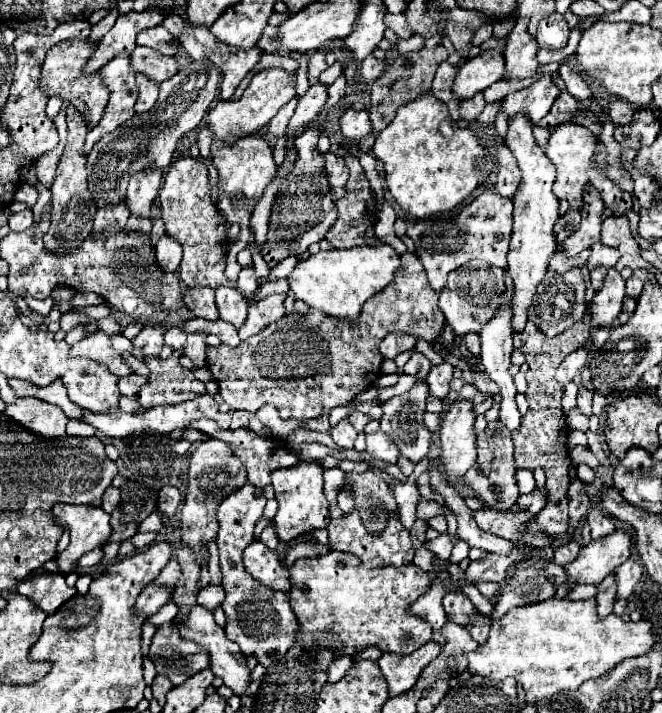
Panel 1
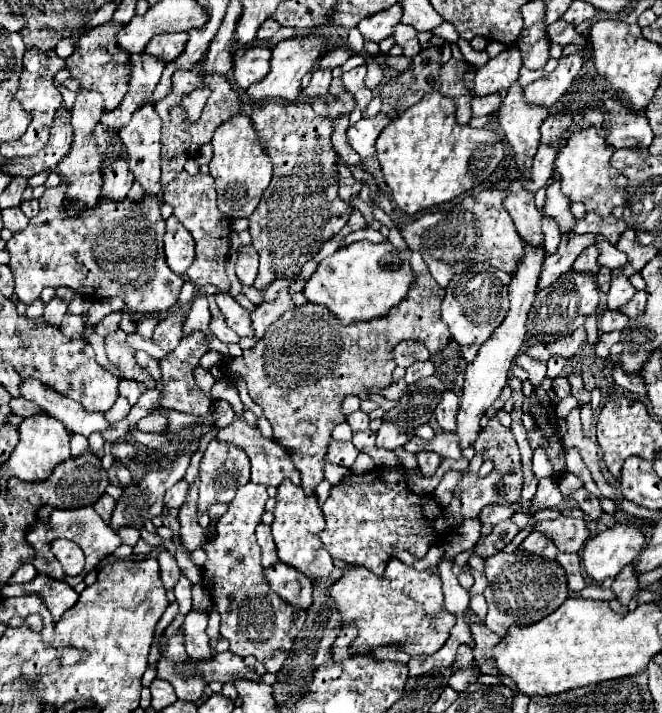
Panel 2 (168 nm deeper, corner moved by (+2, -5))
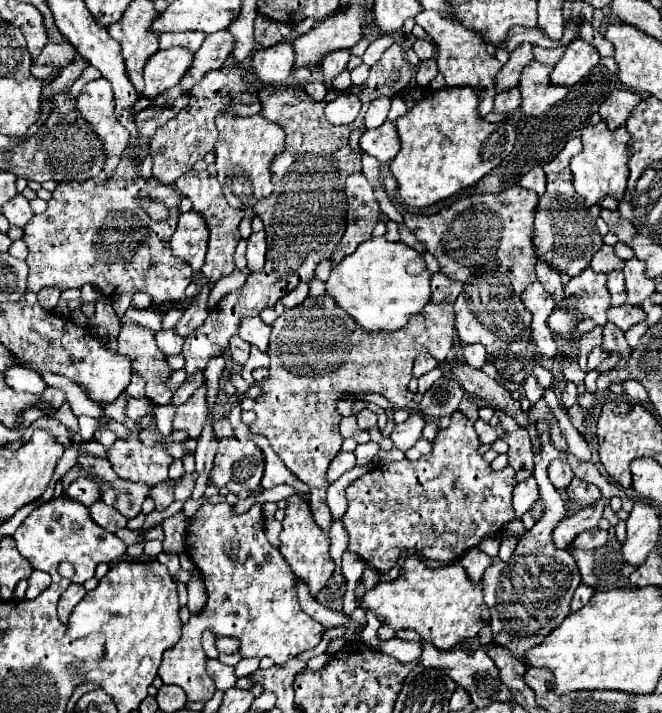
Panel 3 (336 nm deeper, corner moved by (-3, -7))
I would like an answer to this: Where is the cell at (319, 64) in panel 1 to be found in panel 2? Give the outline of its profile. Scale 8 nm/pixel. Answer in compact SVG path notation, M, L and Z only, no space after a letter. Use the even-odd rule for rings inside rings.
M338 47L338 49L334 49L334 51L330 51L330 53L326 53L320 61L318 61L318 67L338 67L338 65L342 65L348 57L352 55L352 51L350 49L342 49L342 47Z

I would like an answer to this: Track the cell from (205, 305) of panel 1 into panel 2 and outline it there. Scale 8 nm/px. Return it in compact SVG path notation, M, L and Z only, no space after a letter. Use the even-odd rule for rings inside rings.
M208 295L208 301L210 301L210 313L212 313L212 323L210 323L210 331L222 341L222 343L238 343L240 337L226 325L216 301L212 295Z

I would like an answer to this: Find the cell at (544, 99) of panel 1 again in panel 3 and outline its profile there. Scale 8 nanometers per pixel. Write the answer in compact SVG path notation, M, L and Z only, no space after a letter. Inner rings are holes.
M575 39L563 59L551 73L551 83L557 87L573 87L583 75L587 75L599 63L599 53L589 43Z

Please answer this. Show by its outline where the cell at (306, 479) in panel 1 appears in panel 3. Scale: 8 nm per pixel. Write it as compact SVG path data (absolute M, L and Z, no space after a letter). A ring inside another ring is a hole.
M291 495L287 499L287 507L285 507L285 519L283 519L283 531L279 535L281 539L281 555L285 557L285 561L289 563L289 567L293 569L293 573L303 579L309 585L311 595L315 597L319 593L319 589L329 581L329 577L335 571L335 561L329 555L329 537L327 533L315 523L313 513L309 509L309 503L301 497L301 495Z

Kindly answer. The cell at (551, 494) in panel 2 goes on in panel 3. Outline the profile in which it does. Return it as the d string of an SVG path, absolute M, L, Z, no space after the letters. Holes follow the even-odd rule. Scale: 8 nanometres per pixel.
M559 459L551 461L551 465L549 465L549 479L555 485L555 489L559 489L559 491L567 489L569 483L571 483L571 479L573 479L569 463L565 459L563 461L559 461Z

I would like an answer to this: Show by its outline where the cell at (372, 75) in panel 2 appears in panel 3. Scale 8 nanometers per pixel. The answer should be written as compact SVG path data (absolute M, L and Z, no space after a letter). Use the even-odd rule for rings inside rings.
M397 43L391 45L383 53L383 57L371 67L369 79L361 87L355 85L355 95L361 99L363 109L353 125L331 125L325 119L323 111L327 101L313 101L305 93L303 85L281 83L261 87L261 115L285 129L285 149L273 159L271 165L275 189L267 199L257 201L257 205L253 207L255 215L263 219L267 233L269 249L265 267L261 269L261 273L251 273L241 289L225 295L217 303L217 307L209 311L205 323L199 325L199 329L195 329L185 339L183 357L187 379L193 379L197 371L205 371L205 365L211 359L223 355L223 351L229 345L229 337L237 333L241 317L255 317L263 309L273 307L285 293L293 291L297 283L311 281L313 271L323 259L331 259L345 231L345 179L351 173L361 171L361 155L351 151L349 133L355 127L365 129L363 115L375 97L395 97L403 89L407 89L411 73L411 65L407 63L403 49ZM393 73L397 73L399 79L391 79Z

